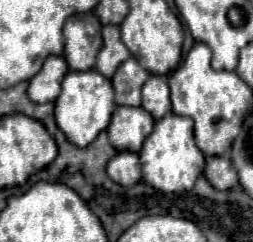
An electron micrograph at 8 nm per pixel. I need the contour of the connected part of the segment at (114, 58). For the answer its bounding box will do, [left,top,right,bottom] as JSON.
[96,24,130,78]

